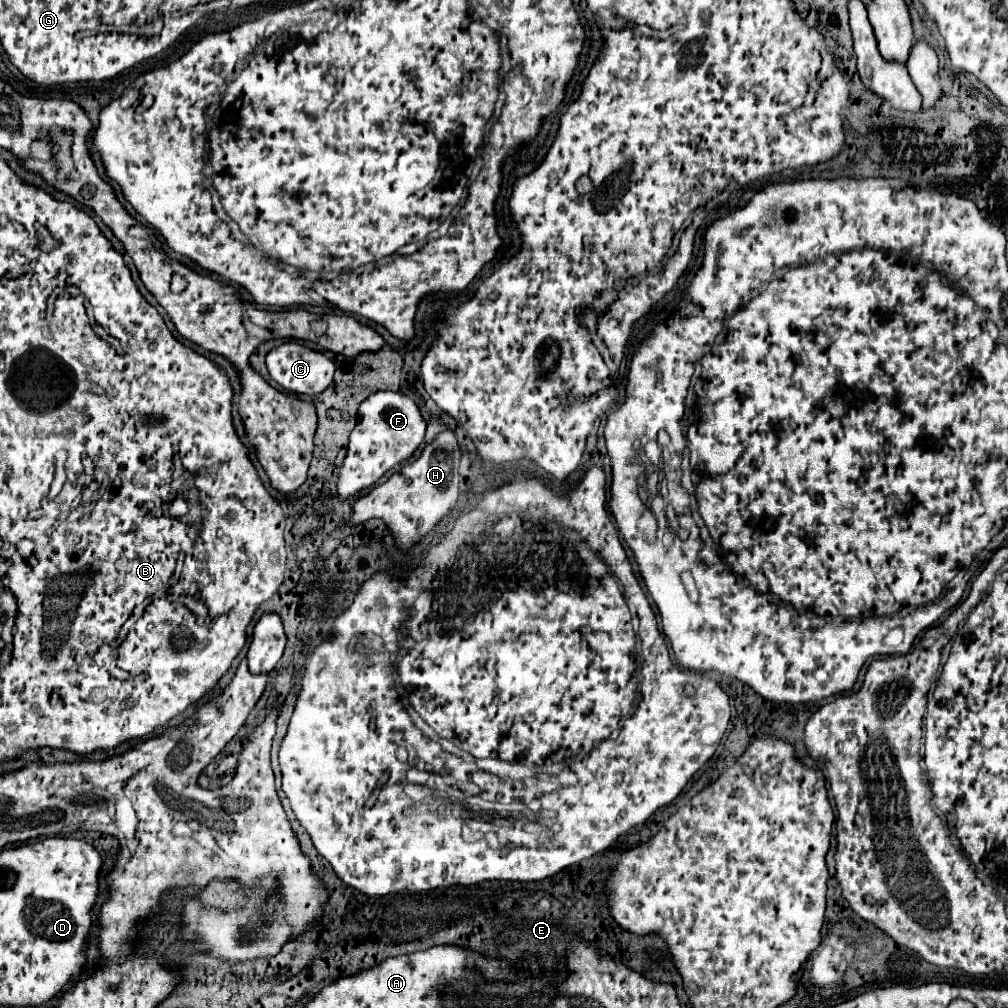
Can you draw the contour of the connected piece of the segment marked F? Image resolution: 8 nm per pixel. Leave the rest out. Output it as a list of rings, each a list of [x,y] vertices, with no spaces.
[[[374,393],[360,405],[358,413],[360,421],[350,435],[348,455],[344,459],[338,479],[338,495],[342,501],[350,499],[356,491],[368,485],[374,485],[388,469],[392,469],[400,461],[406,461],[420,447],[426,431],[426,422],[422,419],[416,403],[402,393]]]

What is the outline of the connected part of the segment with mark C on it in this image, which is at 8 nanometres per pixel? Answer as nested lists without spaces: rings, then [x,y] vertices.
[[[294,341],[274,347],[266,355],[266,367],[268,367],[272,381],[276,381],[280,387],[284,387],[286,391],[296,393],[296,395],[318,395],[318,393],[322,393],[332,383],[334,369],[336,369],[334,363],[324,353],[314,351],[314,349],[300,345],[300,343],[294,343]]]

